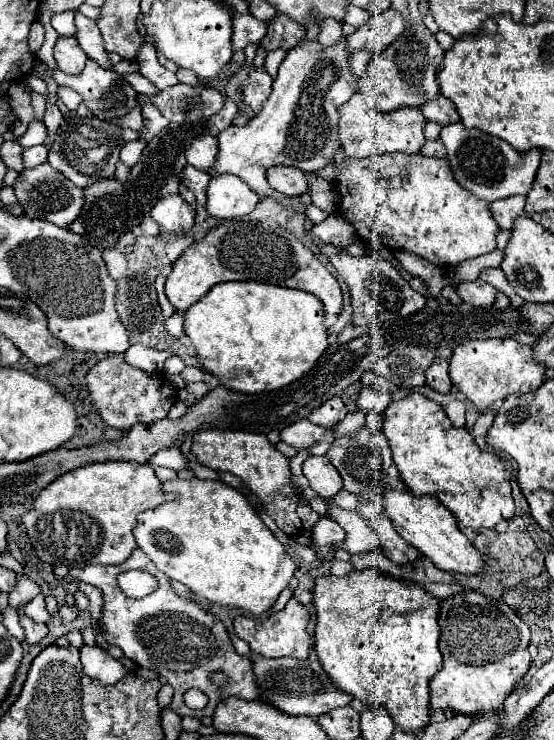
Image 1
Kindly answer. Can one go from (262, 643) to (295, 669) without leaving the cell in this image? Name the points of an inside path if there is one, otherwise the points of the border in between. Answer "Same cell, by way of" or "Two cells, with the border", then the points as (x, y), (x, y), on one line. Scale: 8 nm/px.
Two cells, with the border (234, 635), (244, 640), (253, 652), (268, 659), (291, 657), (306, 660), (308, 657)

